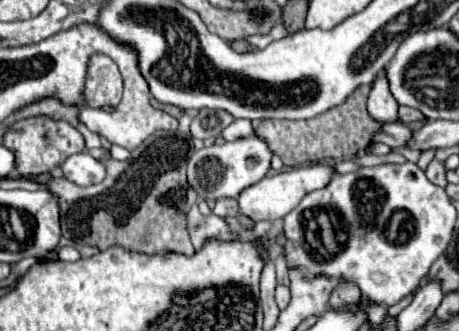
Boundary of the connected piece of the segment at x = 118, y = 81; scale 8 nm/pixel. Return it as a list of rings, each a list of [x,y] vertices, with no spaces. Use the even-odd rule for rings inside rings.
[[[94,54],[88,62],[88,72],[86,72],[86,86],[84,86],[84,97],[92,108],[104,106],[106,102],[115,102],[117,106],[123,93],[123,79],[110,62],[110,58],[102,54]]]

